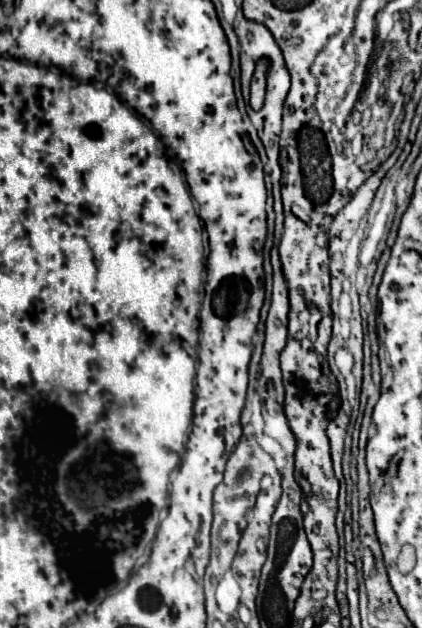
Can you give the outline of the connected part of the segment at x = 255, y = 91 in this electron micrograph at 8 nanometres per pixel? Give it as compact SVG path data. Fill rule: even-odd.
M264 60L258 62L256 70L254 70L254 78L250 84L250 99L249 104L254 110L259 110L262 107L266 96L266 70L264 70Z

